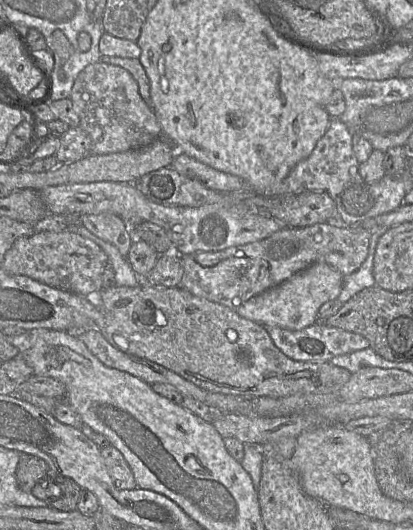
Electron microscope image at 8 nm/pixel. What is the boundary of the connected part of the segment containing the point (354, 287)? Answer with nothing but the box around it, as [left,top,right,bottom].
[338,231,384,304]

